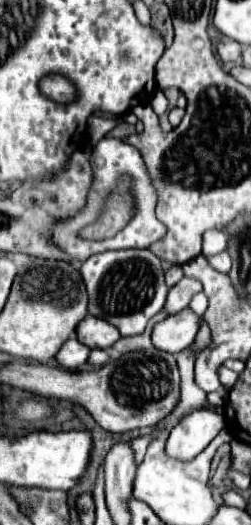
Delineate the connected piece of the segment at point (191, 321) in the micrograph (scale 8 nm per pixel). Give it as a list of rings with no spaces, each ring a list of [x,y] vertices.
[[[187,307],[155,325],[153,345],[169,353],[179,353],[193,345],[199,327],[201,327],[201,317]]]

